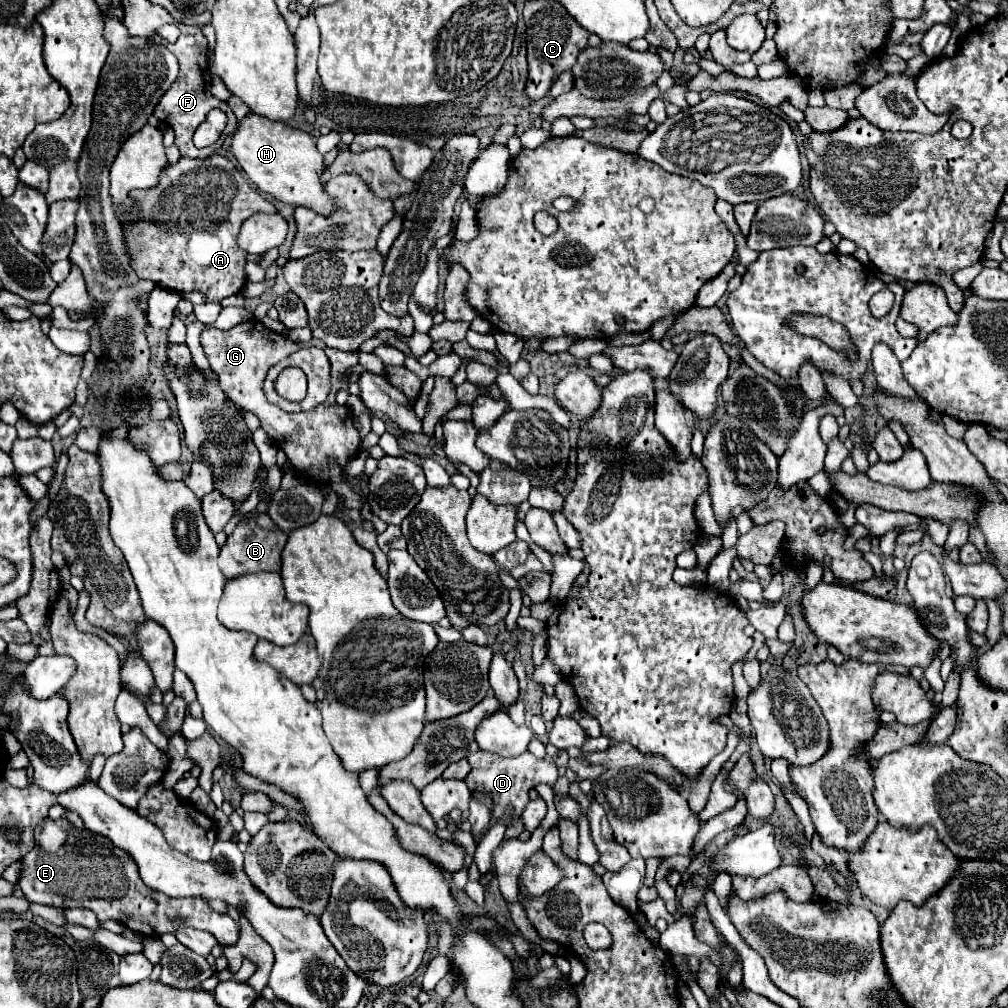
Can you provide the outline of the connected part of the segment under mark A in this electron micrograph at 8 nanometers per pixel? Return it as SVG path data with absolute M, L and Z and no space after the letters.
M212 154L212 156L208 156L208 158L194 158L194 160L182 156L176 164L168 164L168 166L160 172L160 180L158 180L158 184L156 184L154 188L130 192L130 198L136 202L136 204L134 204L134 206L136 206L134 214L138 216L138 220L132 222L132 224L124 224L124 236L126 236L126 240L128 240L126 246L128 246L130 266L136 270L136 274L138 274L140 278L148 278L148 280L152 280L154 284L164 286L164 288L170 288L170 290L176 290L176 292L200 292L200 294L204 294L206 302L222 302L226 296L234 296L234 294L238 294L238 292L244 288L244 284L246 284L244 266L246 266L246 256L248 256L248 252L238 246L240 226L242 226L242 222L244 222L250 214L254 214L254 212L272 212L272 214L274 214L276 208L274 208L274 204L272 204L270 200L266 200L258 190L254 190L254 188L250 186L248 178L246 178L246 174L244 174L242 170L238 170L236 166L224 168L224 166L222 166L224 162L230 162L230 160L224 158L224 156L220 156L220 154Z

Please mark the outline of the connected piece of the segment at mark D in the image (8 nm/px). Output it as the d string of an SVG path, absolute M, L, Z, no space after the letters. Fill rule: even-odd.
M478 750L468 756L468 764L472 770L464 778L464 782L468 784L472 796L490 810L494 820L502 820L506 810L512 806L512 818L508 824L512 824L524 812L524 806L528 804L528 792L532 788L536 788L538 784L548 784L554 788L554 782L558 780L558 768L554 766L554 762L550 762L548 758L540 760L530 752L524 752L516 758L496 758L496 754Z

